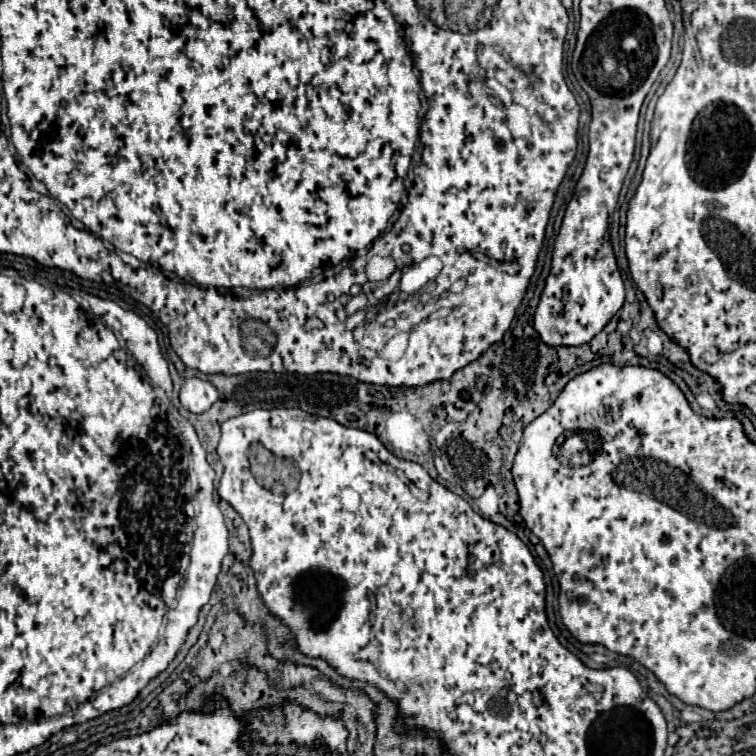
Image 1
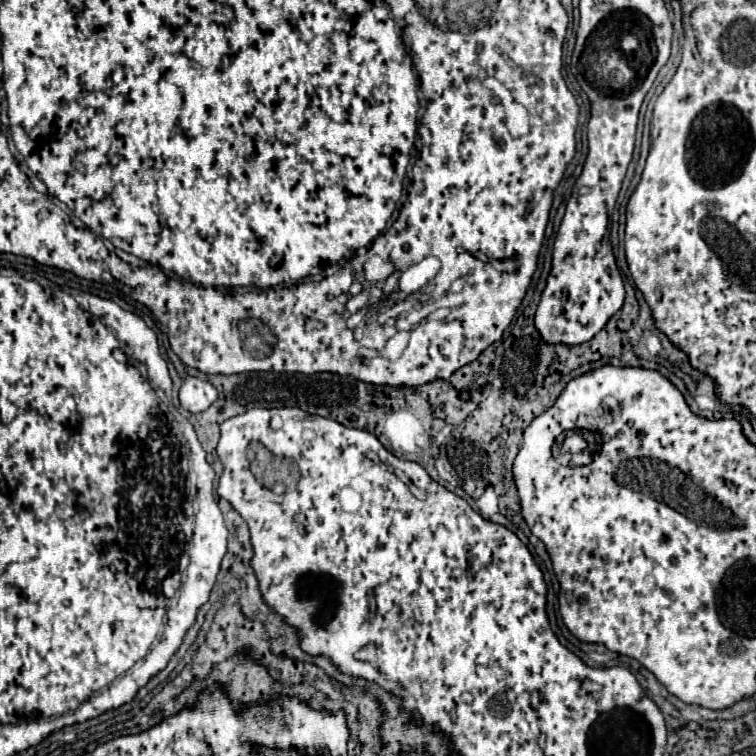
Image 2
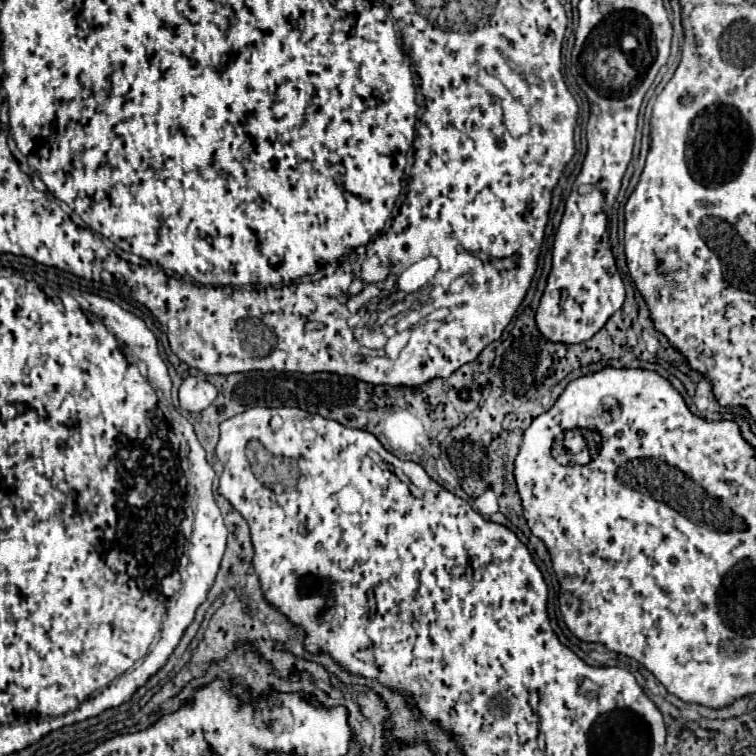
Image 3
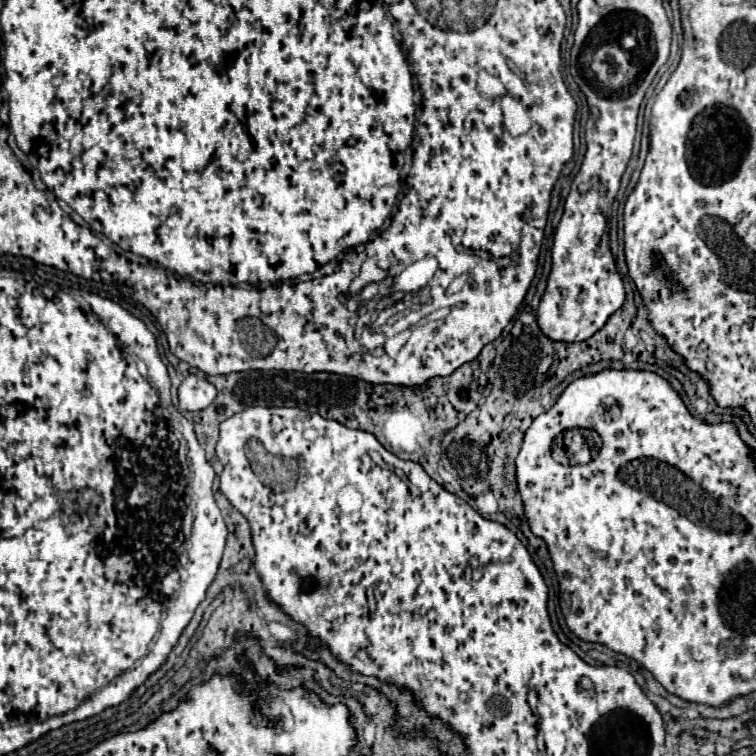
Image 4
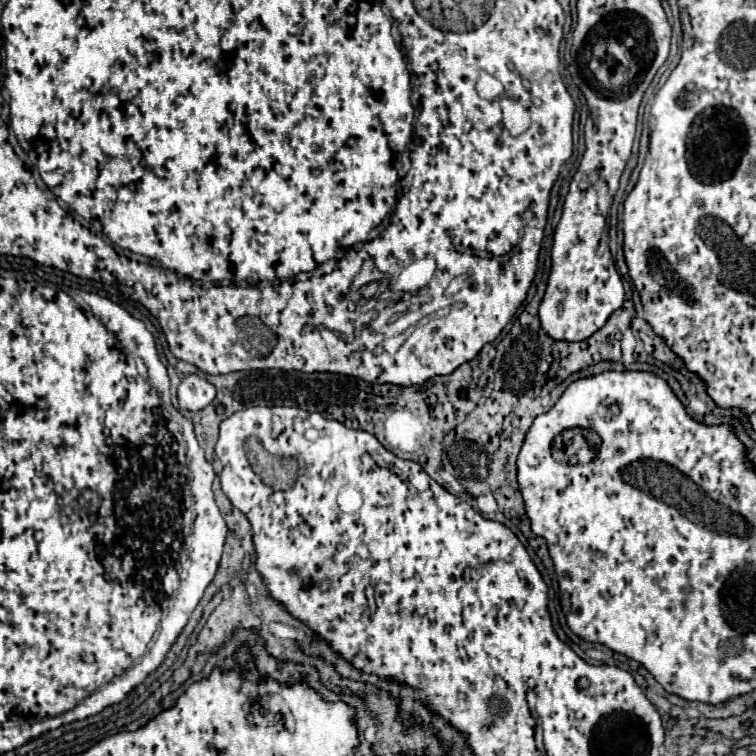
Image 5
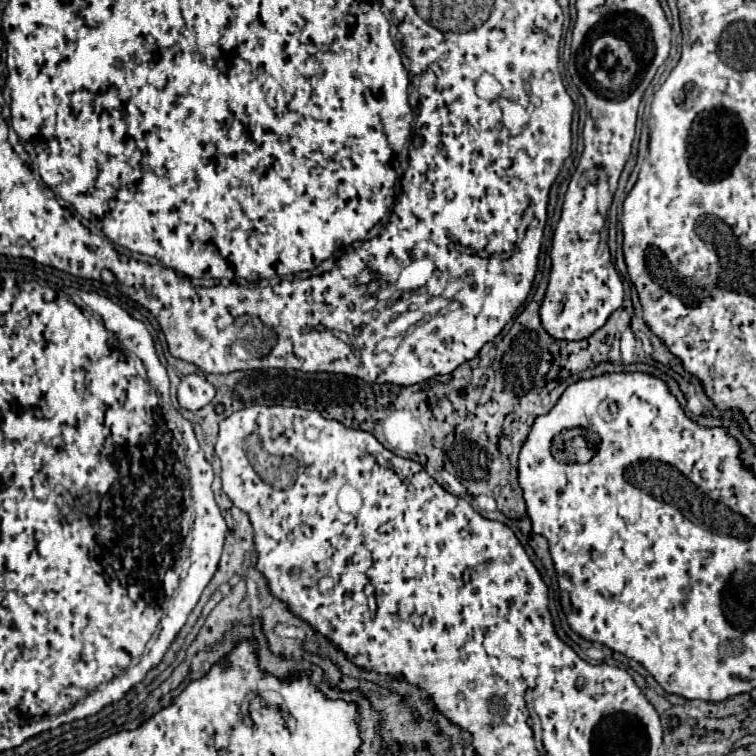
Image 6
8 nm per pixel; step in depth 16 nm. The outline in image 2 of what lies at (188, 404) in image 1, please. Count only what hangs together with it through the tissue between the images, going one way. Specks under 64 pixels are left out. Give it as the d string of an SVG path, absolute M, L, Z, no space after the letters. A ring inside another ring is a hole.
M186 378L180 388L180 404L194 414L208 410L216 402L216 398L216 388L202 378Z

